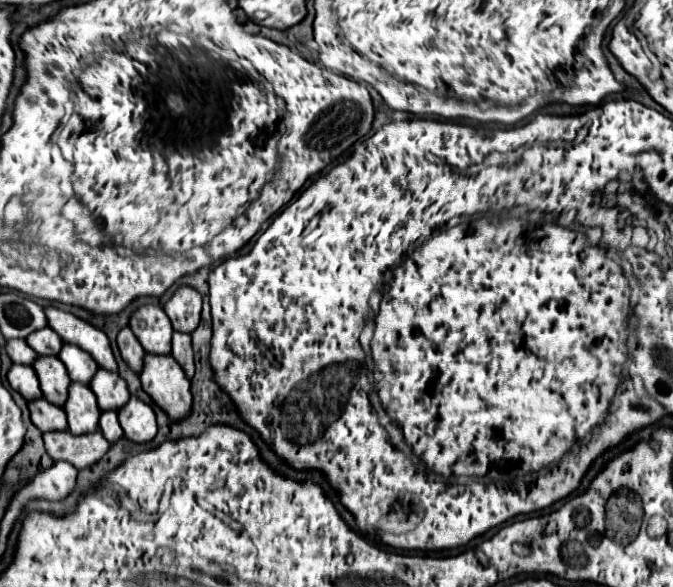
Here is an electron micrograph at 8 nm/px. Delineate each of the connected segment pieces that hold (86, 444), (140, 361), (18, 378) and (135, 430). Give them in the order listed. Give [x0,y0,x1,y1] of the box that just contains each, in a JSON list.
[[44,431,110,471],[118,327,144,373],[8,365,42,401],[118,397,158,443]]

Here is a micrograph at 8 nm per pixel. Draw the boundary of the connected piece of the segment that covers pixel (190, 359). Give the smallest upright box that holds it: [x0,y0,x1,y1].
[172,333,194,377]

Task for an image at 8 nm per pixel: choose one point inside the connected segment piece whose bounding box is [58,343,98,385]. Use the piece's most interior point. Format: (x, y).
(81, 367)

